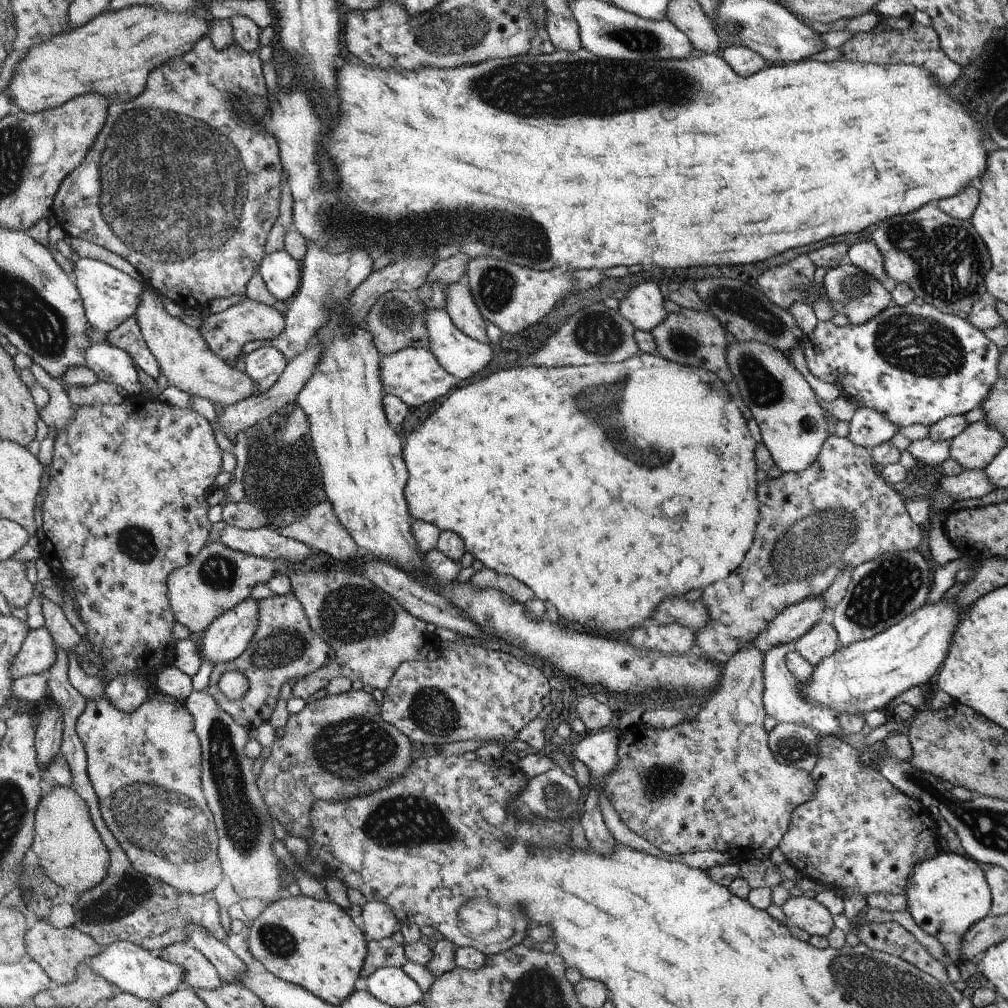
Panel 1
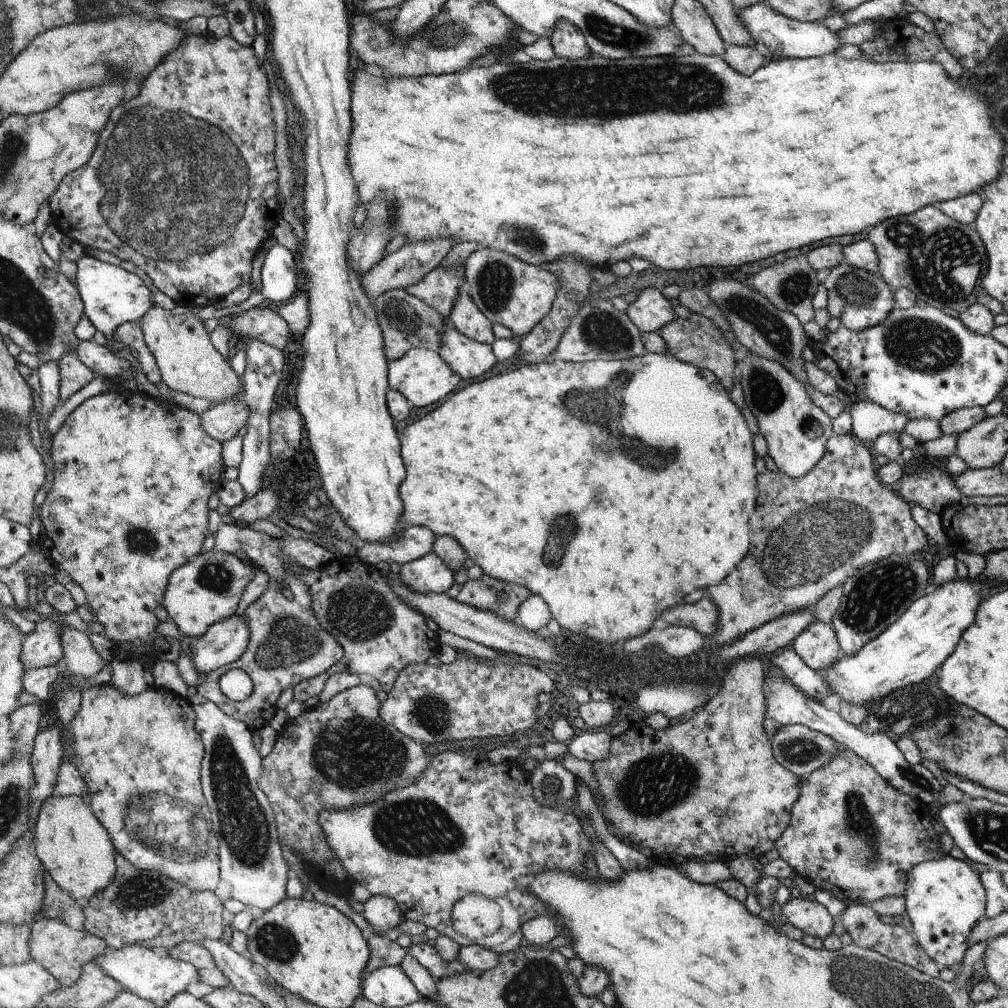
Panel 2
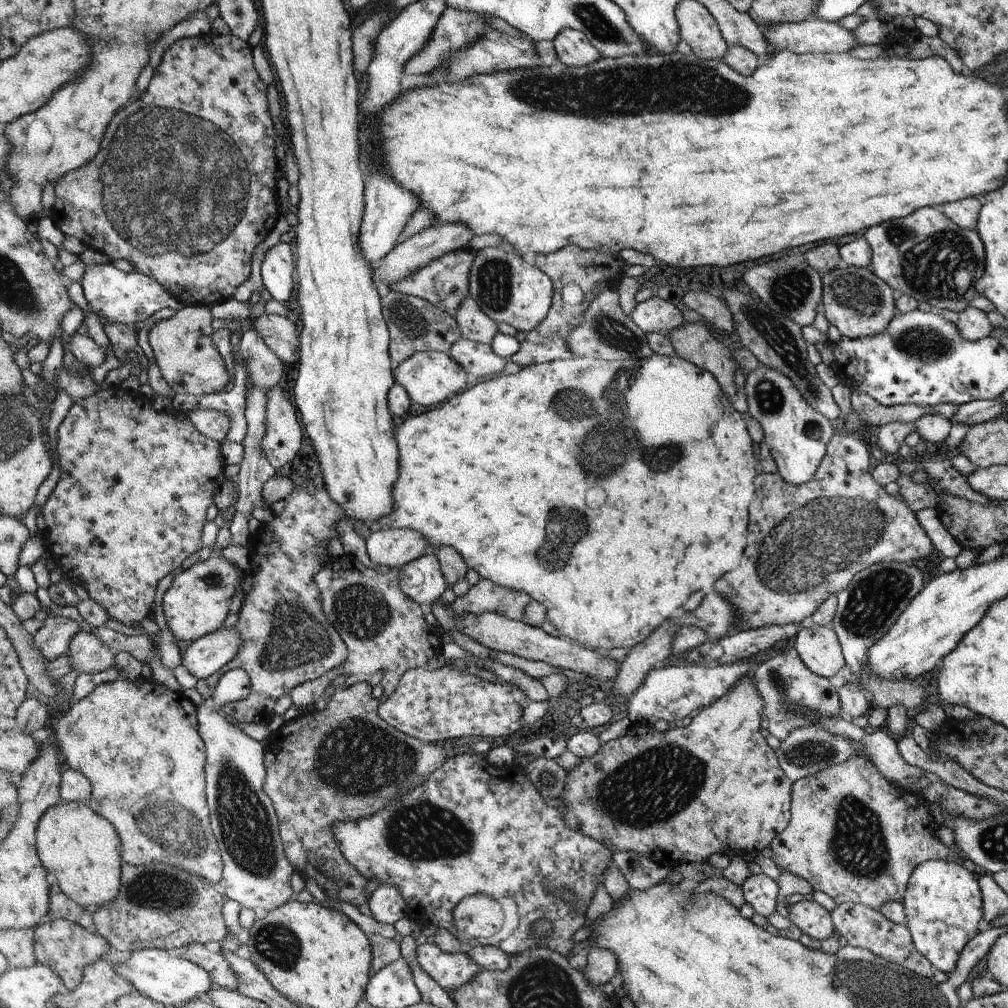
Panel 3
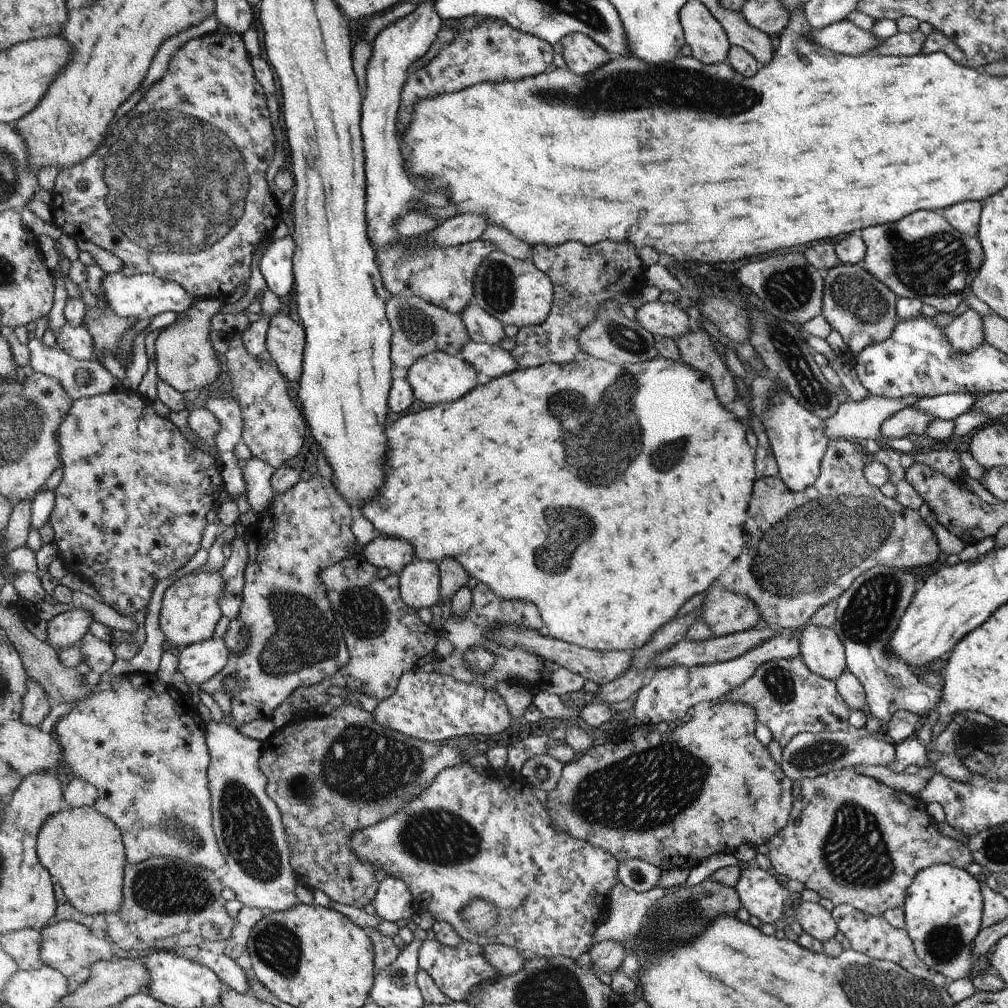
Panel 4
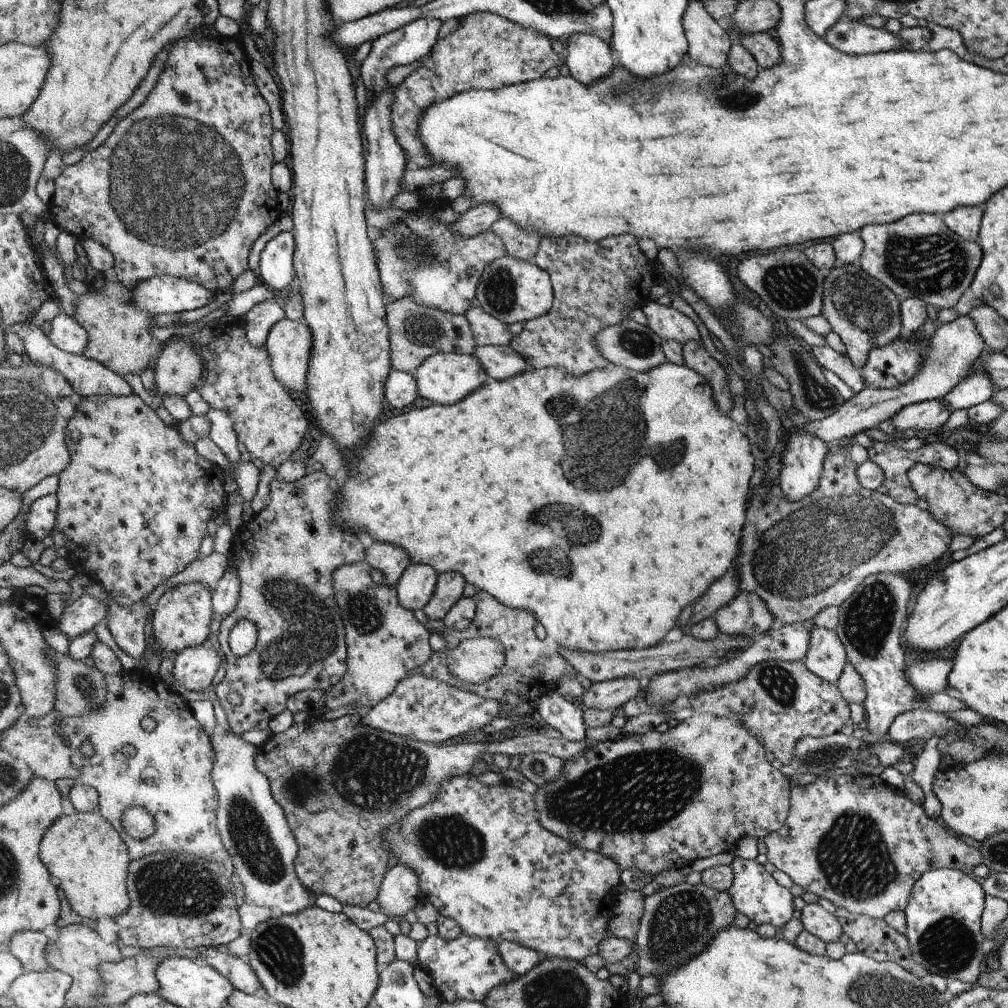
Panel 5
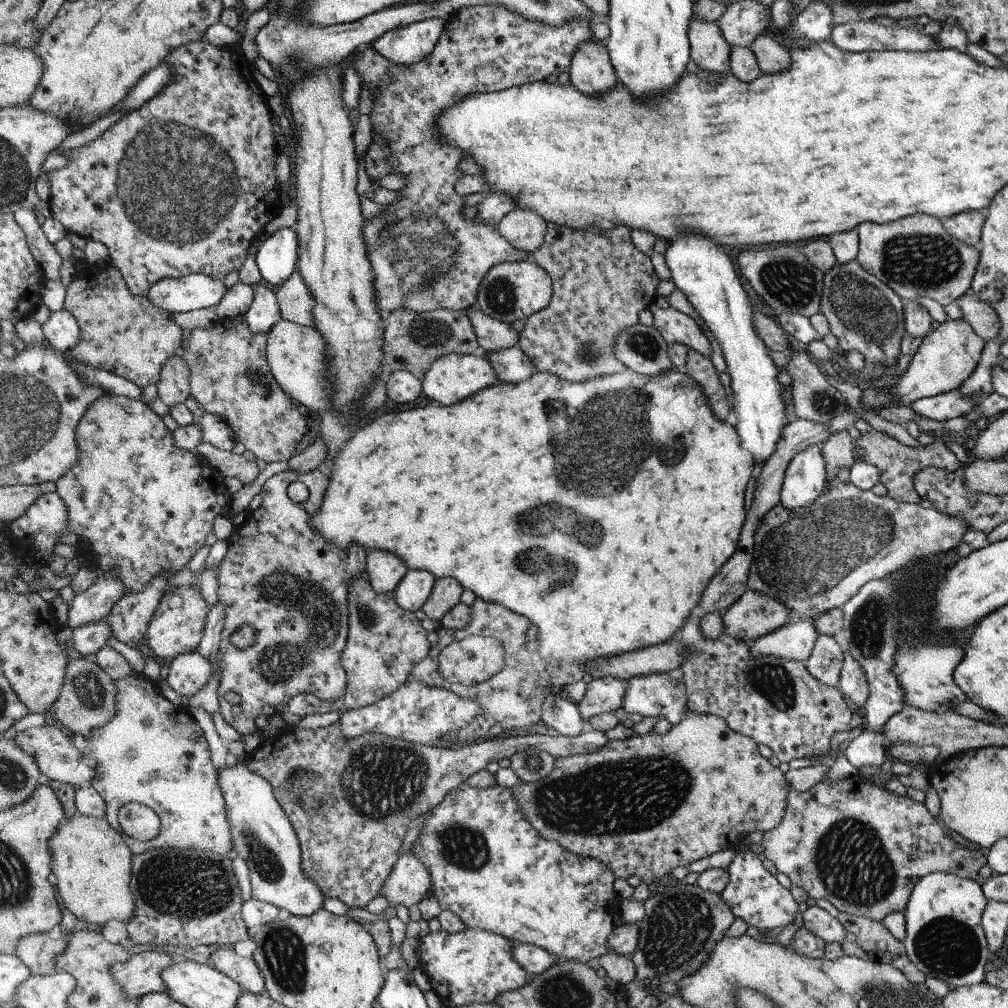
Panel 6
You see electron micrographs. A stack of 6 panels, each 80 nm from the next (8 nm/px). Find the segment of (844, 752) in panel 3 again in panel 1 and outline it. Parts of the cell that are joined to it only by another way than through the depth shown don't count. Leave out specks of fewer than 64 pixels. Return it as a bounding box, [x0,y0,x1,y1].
[769,723,820,772]

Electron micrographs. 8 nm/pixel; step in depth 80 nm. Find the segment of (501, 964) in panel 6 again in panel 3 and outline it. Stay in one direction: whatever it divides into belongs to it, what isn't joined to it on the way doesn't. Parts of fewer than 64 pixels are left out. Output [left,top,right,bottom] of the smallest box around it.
[416,941,483,994]

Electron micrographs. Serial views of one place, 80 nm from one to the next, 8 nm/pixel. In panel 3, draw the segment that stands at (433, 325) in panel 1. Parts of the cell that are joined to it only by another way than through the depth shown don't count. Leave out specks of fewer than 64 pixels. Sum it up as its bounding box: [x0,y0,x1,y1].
[448,337,510,378]

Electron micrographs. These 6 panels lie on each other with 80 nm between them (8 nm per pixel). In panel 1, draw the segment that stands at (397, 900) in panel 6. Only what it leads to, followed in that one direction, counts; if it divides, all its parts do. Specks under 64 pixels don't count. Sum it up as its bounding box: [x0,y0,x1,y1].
[359,901,399,942]

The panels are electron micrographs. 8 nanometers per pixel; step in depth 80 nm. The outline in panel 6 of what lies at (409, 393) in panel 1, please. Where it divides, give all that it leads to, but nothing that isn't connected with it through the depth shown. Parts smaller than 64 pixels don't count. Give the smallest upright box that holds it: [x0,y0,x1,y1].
[421,351,499,405]

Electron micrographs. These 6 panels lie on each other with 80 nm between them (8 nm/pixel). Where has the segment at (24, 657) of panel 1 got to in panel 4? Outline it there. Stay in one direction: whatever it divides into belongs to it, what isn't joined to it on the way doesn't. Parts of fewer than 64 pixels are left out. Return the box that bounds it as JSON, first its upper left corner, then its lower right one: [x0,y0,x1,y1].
[46,609,94,652]

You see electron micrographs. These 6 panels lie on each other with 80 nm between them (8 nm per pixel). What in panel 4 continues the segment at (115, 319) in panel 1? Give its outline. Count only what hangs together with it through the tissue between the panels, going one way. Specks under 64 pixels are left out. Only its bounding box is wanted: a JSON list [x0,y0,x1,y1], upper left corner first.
[101,272,192,320]

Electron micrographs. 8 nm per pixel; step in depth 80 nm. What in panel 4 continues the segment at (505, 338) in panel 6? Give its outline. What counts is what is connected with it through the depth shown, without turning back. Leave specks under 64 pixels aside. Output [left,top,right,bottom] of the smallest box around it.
[462,301,506,345]

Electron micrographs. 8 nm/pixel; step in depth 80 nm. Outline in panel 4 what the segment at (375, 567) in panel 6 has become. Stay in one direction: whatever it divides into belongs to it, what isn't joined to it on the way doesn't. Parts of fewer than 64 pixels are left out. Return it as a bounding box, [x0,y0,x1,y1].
[362,535,416,575]

